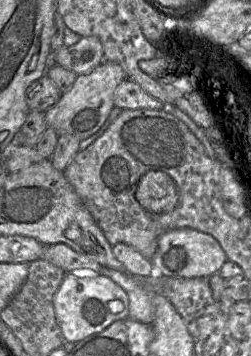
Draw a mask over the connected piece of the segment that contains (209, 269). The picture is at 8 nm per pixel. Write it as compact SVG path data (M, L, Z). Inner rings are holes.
M192 228L173 229L163 233L151 259L158 276L183 278L209 278L218 273L227 260L223 248L213 236Z

